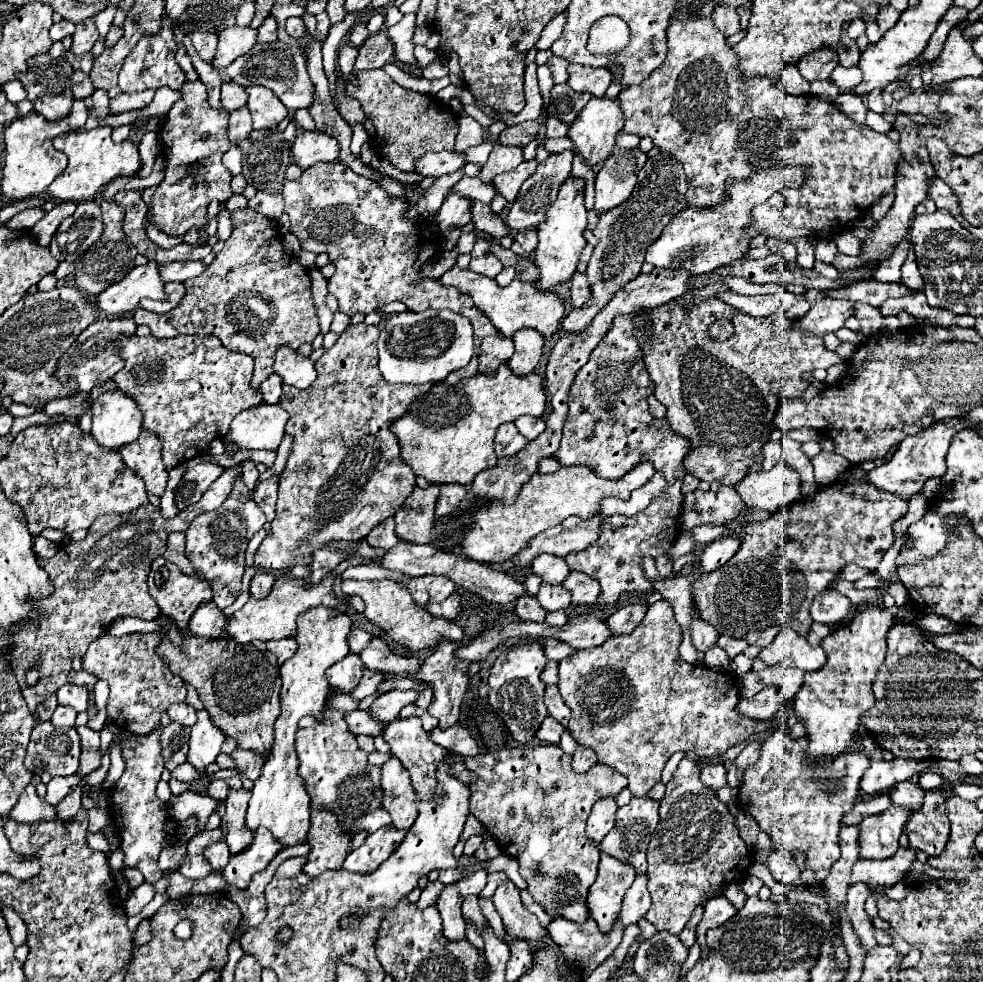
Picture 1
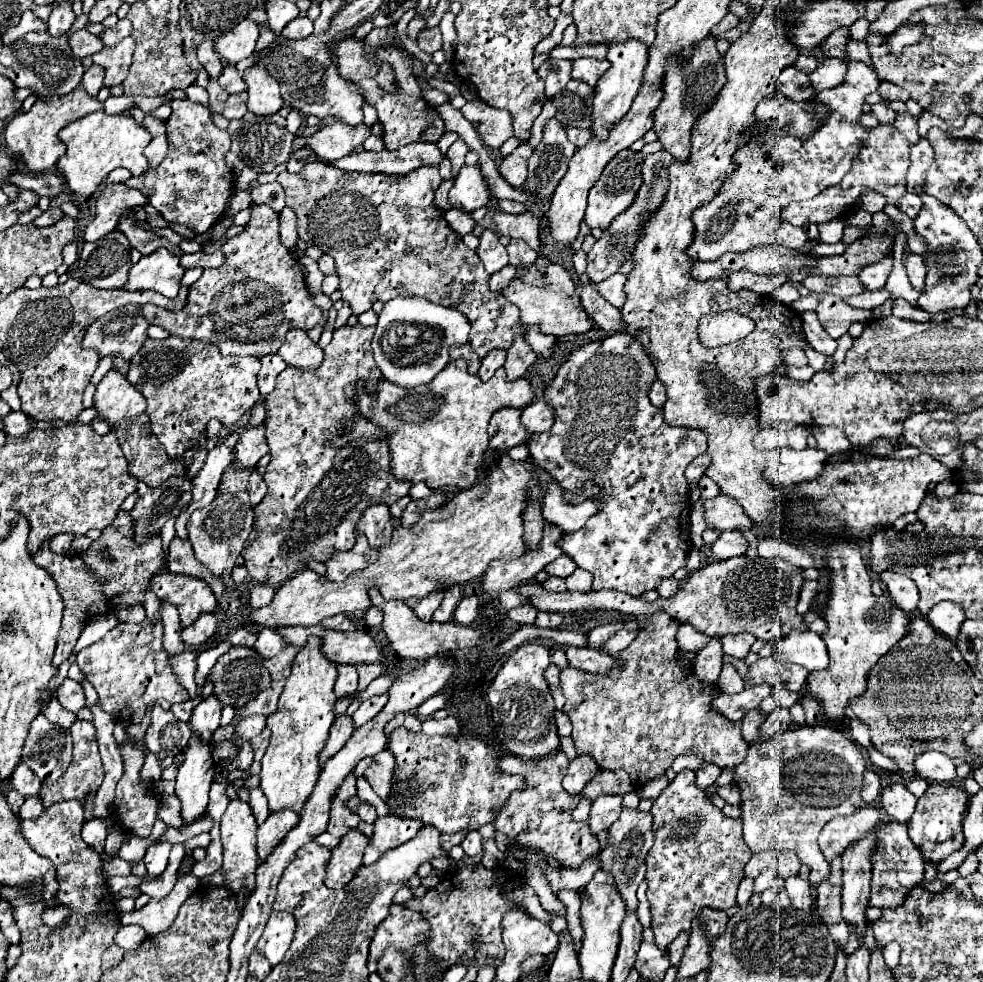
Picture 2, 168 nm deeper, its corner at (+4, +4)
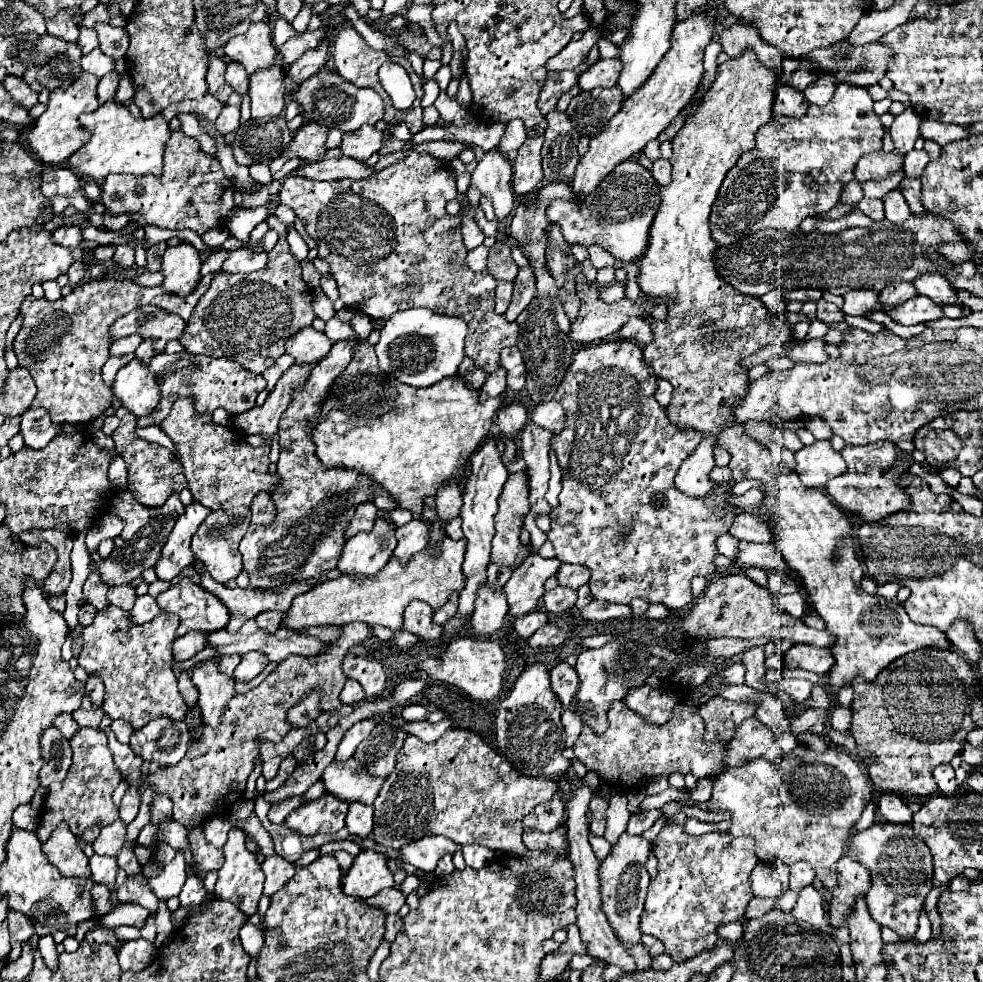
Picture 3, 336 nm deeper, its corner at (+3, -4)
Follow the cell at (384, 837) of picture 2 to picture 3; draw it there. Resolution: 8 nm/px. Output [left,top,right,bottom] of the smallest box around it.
[401,836,461,872]

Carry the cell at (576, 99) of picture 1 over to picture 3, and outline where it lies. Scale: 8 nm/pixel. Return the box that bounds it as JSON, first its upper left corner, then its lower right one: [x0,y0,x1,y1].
[567,86,623,138]

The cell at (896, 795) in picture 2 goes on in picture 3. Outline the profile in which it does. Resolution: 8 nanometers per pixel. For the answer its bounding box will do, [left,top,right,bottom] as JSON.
[877,794,913,824]

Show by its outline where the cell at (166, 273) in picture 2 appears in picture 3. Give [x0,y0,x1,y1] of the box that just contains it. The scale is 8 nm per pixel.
[161,242,203,296]

